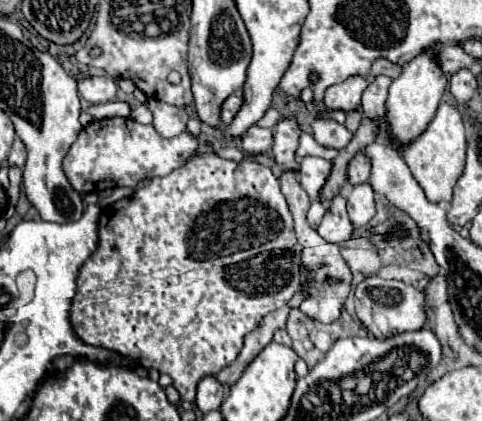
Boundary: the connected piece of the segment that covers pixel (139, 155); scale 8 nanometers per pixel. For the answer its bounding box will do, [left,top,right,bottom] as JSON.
[62,118,198,194]

